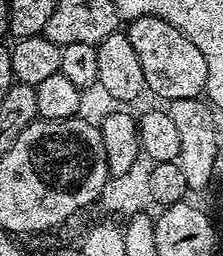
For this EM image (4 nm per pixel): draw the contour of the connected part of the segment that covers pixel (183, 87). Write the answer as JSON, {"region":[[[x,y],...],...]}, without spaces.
{"region":[[[141,16],[132,18],[126,23],[125,32],[129,36],[129,44],[137,51],[137,60],[141,64],[141,73],[145,76],[145,87],[168,103],[173,100],[189,100],[200,97],[207,88],[207,69],[205,56],[201,56],[201,48],[185,36],[185,32],[177,32],[169,20],[161,20],[157,16]]]}

